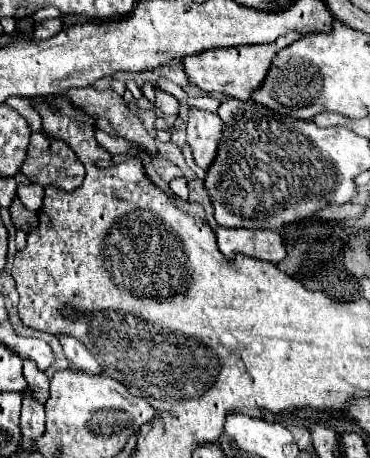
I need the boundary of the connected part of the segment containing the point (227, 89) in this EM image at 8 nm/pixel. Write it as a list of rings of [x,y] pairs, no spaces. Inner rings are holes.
[[[289,33],[285,37],[279,37],[275,43],[267,45],[243,45],[243,47],[231,47],[231,49],[217,49],[217,51],[201,51],[199,55],[191,55],[183,59],[183,69],[187,75],[187,81],[207,93],[223,93],[227,97],[235,97],[241,101],[247,101],[251,93],[261,85],[261,81],[267,75],[267,69],[271,65],[271,59],[277,51],[287,47],[289,43],[297,41],[299,33]]]

